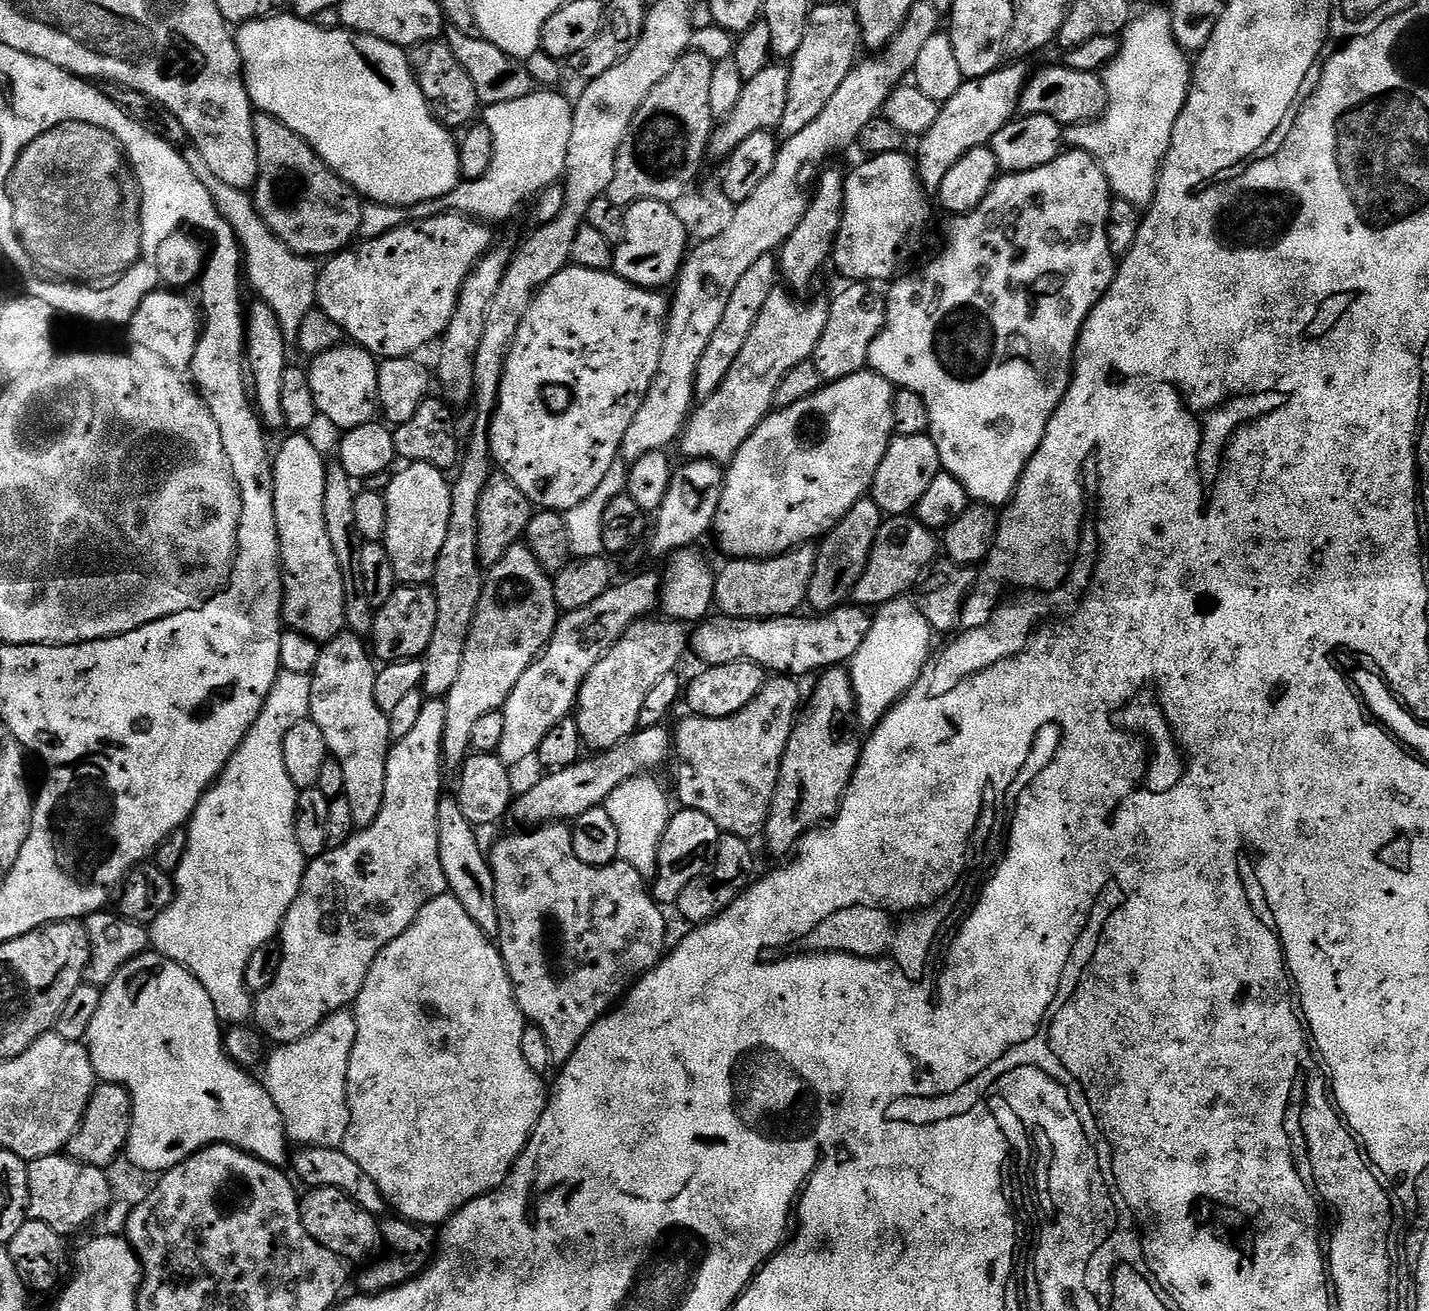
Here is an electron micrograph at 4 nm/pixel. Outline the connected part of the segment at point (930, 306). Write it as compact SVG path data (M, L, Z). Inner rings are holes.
M1079 150L1061 151L1054 162L1046 162L1046 166L1001 175L973 212L955 217L951 221L953 224L944 236L945 248L925 266L924 273L921 276L901 275L891 285L893 288L888 292L888 300L886 296L884 327L870 346L867 367L897 389L909 388L922 398L922 402L926 402L926 410L930 414L928 432L934 446L938 446L941 469L949 472L966 489L969 501L986 504L997 510L1007 505L1030 458L1034 458L1046 434L1050 418L1056 413L1066 394L1068 382L1072 379L1072 358L1082 326L1090 310L1094 310L1106 290L1110 290L1112 279L1116 276L1118 260L1112 255L1106 238L1106 222L1113 199L1106 174L1102 174L1093 156Z

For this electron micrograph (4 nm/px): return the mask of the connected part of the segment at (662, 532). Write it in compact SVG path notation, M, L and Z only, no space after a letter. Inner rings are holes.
M688 460L681 468L679 465L672 473L666 498L662 498L662 506L654 513L654 527L650 532L653 554L668 558L675 552L691 549L696 544L695 540L709 535L723 489L724 472L715 463L709 460Z

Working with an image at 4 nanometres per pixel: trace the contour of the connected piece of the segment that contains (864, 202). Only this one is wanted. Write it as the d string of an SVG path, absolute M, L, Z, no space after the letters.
M907 151L869 156L861 161L852 173L844 176L844 209L840 215L840 229L836 235L836 244L832 247L831 263L836 264L837 270L848 282L888 279L891 281L897 275L896 263L900 260L900 247L919 228L924 228L928 224L929 197L920 187L913 157Z

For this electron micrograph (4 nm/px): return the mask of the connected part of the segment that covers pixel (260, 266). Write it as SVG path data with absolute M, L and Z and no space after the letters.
M192 150L186 156L188 165L194 170L198 182L206 186L210 198L216 207L216 216L223 223L232 227L232 233L240 244L242 253L242 272L246 277L246 284L257 292L259 299L266 306L270 306L274 318L285 337L294 338L298 334L298 326L302 326L302 318L310 314L317 307L316 281L318 279L318 264L315 259L298 256L289 252L276 236L269 232L268 227L257 214L253 197L245 189L226 186L218 178L214 178L212 171L202 162L202 158Z

